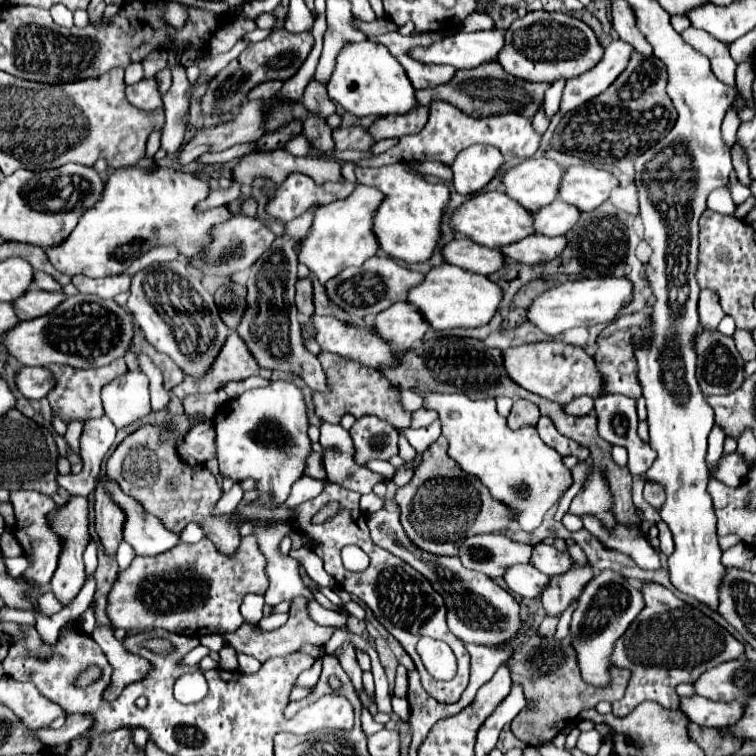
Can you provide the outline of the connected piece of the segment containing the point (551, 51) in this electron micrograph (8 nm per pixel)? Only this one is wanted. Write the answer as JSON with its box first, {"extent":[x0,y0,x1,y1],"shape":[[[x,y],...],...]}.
{"extent":[499,12,603,84],"shape":[[[527,12],[523,18],[517,18],[505,34],[505,46],[499,54],[499,64],[513,76],[521,78],[521,80],[529,80],[529,82],[549,82],[553,84],[555,80],[569,80],[573,76],[579,76],[581,72],[587,72],[589,68],[593,68],[603,56],[603,46],[599,44],[595,32],[581,22],[579,18],[573,18],[569,14],[561,14],[561,12]]]}

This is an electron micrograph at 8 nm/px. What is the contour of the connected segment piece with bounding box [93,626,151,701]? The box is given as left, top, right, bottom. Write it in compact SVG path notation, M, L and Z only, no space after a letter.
M103 626L103 628L95 628L93 632L93 640L101 646L101 650L107 654L109 664L113 666L113 676L111 676L111 684L103 693L106 701L113 701L123 692L123 688L131 682L143 680L143 676L149 672L151 664L149 660L131 654L129 650L125 650L123 642L119 642L113 636L113 626Z

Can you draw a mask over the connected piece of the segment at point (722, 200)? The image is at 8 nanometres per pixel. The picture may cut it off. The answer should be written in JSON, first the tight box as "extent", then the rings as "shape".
{"extent":[707,188,736,215],"shape":[[[719,188],[715,190],[713,194],[709,194],[709,200],[707,200],[707,206],[719,214],[732,215],[736,209],[736,204],[731,198],[729,188]]]}

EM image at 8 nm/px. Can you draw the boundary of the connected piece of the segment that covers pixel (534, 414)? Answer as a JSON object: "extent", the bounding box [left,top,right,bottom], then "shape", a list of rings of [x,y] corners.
{"extent":[507,400,541,430],"shape":[[[515,400],[513,408],[511,408],[511,414],[507,418],[507,424],[509,424],[511,430],[517,430],[523,424],[537,424],[539,416],[541,414],[539,414],[537,404],[533,404],[529,400]]]}

